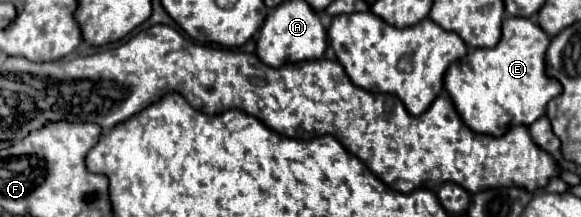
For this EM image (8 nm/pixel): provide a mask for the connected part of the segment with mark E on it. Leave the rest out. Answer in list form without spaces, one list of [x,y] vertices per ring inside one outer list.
[[[506,18],[502,26],[502,40],[496,48],[474,48],[468,56],[460,58],[448,68],[444,78],[444,88],[448,90],[456,110],[462,120],[480,134],[504,136],[512,126],[530,126],[546,112],[546,104],[562,92],[562,86],[556,78],[546,74],[546,50],[550,46],[550,36],[528,18]]]

